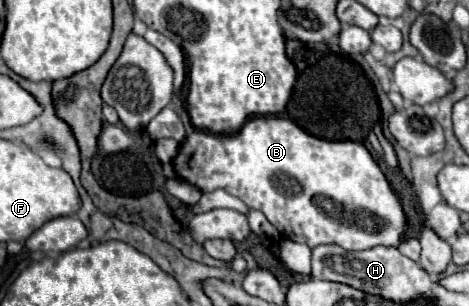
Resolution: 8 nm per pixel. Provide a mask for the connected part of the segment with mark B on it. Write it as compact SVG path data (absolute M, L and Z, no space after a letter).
M268 116L248 120L238 134L216 136L192 132L180 144L174 158L176 174L200 192L226 190L248 208L258 210L288 240L316 248L320 244L340 244L346 250L364 250L378 244L398 246L406 228L402 206L370 152L352 140L320 140L300 130L292 120Z

